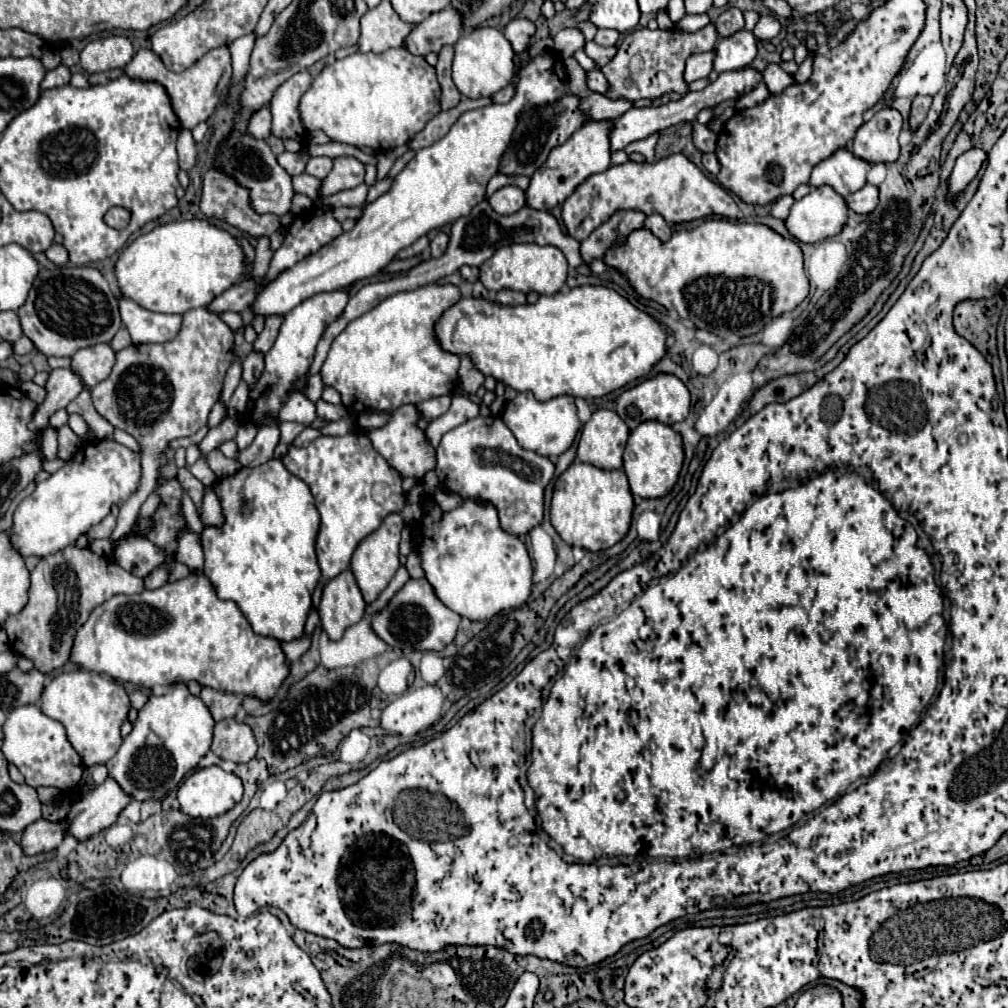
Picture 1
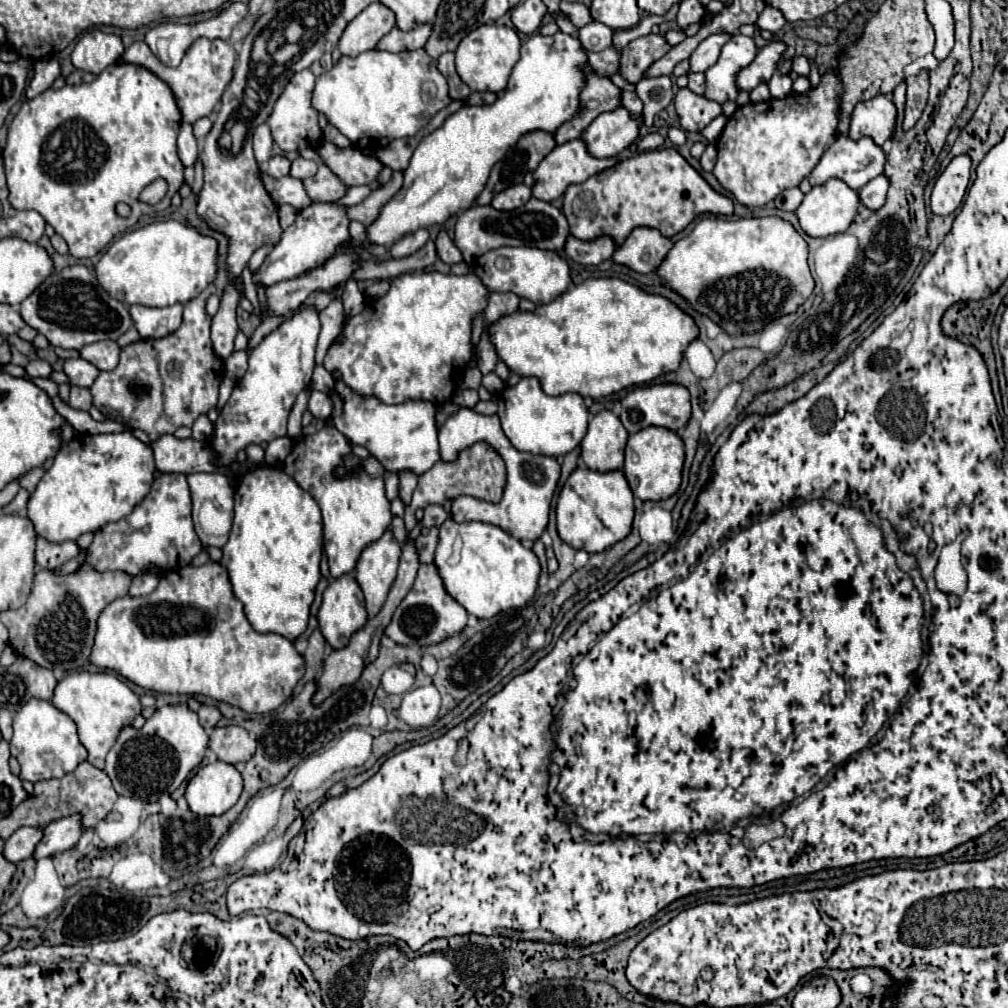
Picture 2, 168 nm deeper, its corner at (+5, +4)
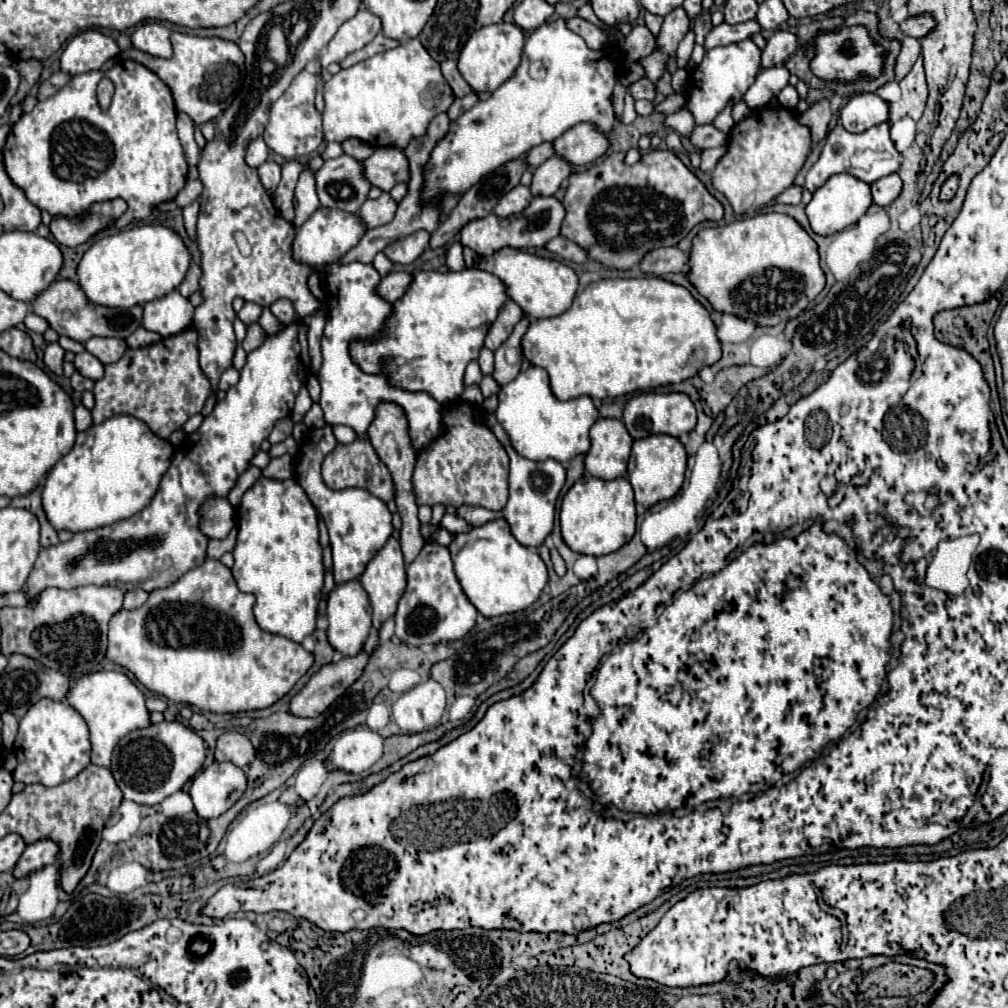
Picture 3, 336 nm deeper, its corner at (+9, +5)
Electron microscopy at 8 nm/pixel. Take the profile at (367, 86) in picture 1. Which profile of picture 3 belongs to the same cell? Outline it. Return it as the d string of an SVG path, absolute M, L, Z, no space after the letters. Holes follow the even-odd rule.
M408 40L398 48L380 52L364 62L358 62L350 68L340 70L330 80L324 82L324 138L328 142L344 142L348 138L358 138L370 146L394 146L404 148L412 138L418 138L426 132L428 122L450 108L454 94L448 90L448 82L440 72L440 64L422 48L420 40Z

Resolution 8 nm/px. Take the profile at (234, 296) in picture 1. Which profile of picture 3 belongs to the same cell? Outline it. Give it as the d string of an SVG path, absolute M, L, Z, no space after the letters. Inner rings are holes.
M320 206L302 226L296 226L296 236L294 236L294 260L300 264L308 264L314 270L324 268L326 264L332 264L334 260L340 260L352 246L358 244L362 234L366 232L366 226L356 214L342 212L336 208L324 208Z

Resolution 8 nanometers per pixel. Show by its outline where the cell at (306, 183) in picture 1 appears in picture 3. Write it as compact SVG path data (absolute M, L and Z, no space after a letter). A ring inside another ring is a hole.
M348 154L326 160L316 172L316 192L326 208L356 212L368 198L368 190L370 182L362 176L362 162Z

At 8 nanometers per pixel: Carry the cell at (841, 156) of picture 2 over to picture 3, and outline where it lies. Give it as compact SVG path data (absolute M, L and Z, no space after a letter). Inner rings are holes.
M888 122L886 124L878 124L878 126L872 126L868 128L866 132L862 134L850 134L846 132L842 126L836 126L828 138L826 138L826 144L822 148L822 154L818 158L818 162L808 170L806 174L806 188L810 192L814 192L816 188L820 188L830 176L834 174L850 174L866 184L872 184L876 182L878 178L882 176L888 176L892 172L896 172L900 168L900 154L896 152L890 136L888 136Z

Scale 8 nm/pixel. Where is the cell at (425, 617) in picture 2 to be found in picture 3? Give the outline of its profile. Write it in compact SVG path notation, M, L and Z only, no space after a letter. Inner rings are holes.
M424 544L416 560L406 568L406 580L408 580L406 590L398 602L398 610L394 616L396 618L394 634L402 642L410 646L452 642L470 632L478 612L468 602L454 576L450 552L446 546Z

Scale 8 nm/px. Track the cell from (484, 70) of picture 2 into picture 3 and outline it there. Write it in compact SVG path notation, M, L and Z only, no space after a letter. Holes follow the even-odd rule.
M498 22L482 26L464 44L458 56L458 70L474 92L494 92L502 82L506 82L512 76L512 72L520 64L522 46L524 46L524 34L516 24Z

